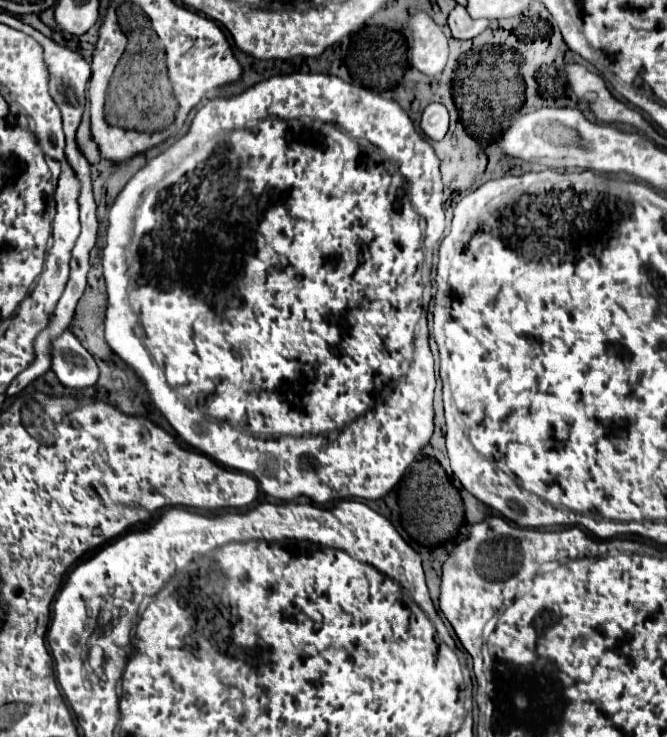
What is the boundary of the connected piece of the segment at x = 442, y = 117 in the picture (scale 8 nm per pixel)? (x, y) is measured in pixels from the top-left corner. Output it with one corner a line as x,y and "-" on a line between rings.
434,102
434,104
426,106
426,110
422,114
422,120
420,120
420,128
426,134
426,138
438,142
438,140
442,140
446,136
448,122
450,122
448,110
442,104

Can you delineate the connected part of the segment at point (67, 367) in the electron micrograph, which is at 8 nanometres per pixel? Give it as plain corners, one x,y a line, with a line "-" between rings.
70,332
52,340
52,370
66,388
88,388
98,382
98,366
92,354

